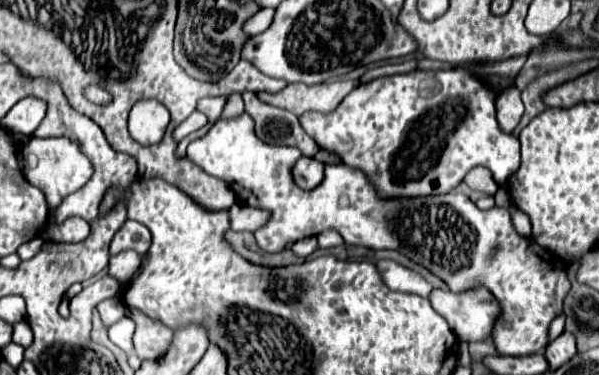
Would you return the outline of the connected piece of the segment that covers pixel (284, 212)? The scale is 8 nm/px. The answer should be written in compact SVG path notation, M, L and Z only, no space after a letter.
M243 112L231 120L219 120L211 126L211 130L193 140L187 146L187 158L205 170L211 176L225 180L231 190L237 194L247 206L259 206L271 210L271 220L255 232L257 244L267 252L279 252L287 242L297 242L307 236L317 236L323 230L337 230L347 244L365 246L375 250L397 250L405 252L407 258L431 270L437 278L441 278L451 292L467 292L471 288L487 288L495 300L499 302L501 314L495 320L491 340L499 354L505 356L527 356L539 352L547 346L547 330L555 316L563 314L563 298L569 292L567 278L567 262L549 250L543 250L531 238L523 238L515 232L511 224L511 216L505 208L493 206L491 210L479 210L465 194L439 194L439 196L423 196L423 198L395 198L381 200L371 188L369 180L355 168L347 168L345 164L329 164L325 166L323 182L313 190L299 190L293 182L293 166L299 150L293 146L269 146L261 142L253 130L253 120Z

